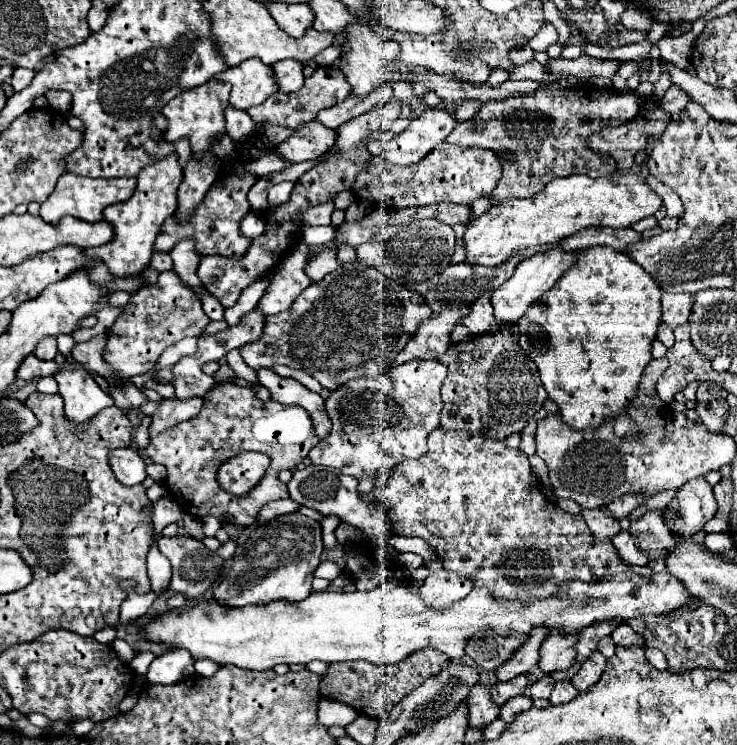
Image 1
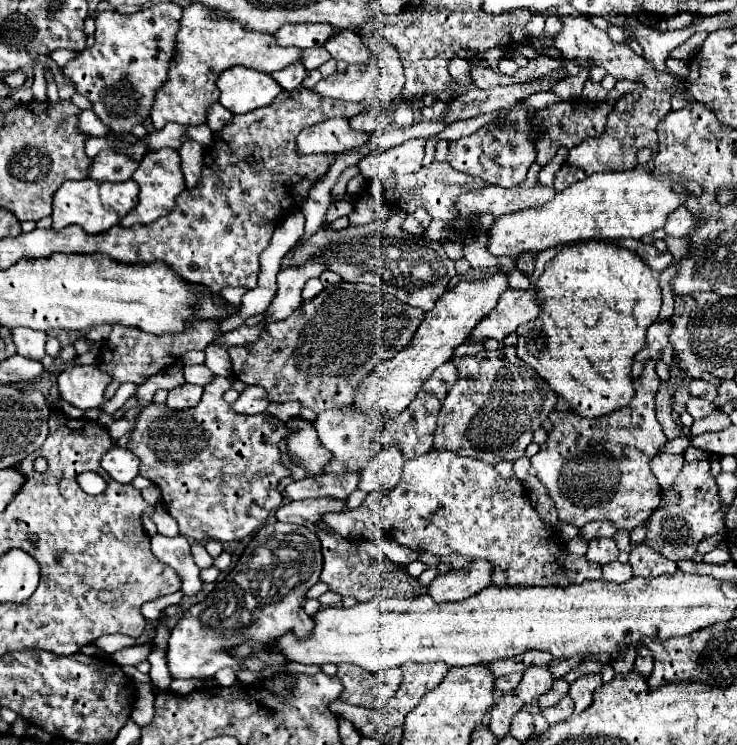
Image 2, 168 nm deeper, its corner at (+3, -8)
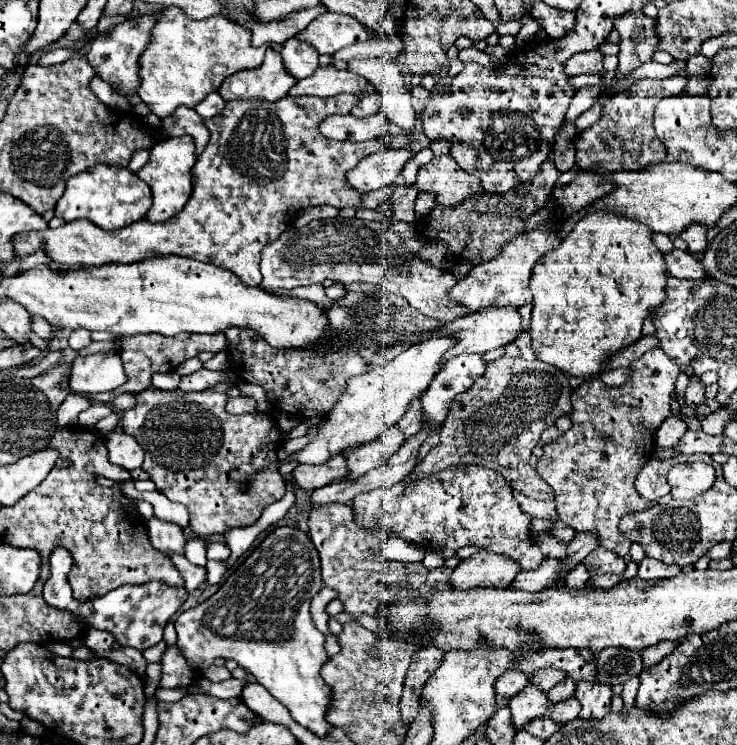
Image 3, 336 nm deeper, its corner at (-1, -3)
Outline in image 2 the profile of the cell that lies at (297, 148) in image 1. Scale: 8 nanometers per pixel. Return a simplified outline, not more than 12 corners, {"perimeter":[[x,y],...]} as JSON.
{"perimeter":[[345,118],[297,136],[297,154],[337,154],[367,142]]}

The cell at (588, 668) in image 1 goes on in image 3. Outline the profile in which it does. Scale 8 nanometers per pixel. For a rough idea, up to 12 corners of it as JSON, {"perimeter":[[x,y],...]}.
{"perimeter":[[577,683],[581,719],[601,721],[611,707],[611,687]]}

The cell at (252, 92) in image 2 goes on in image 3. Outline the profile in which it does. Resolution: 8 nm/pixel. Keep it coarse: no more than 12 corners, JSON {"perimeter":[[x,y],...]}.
{"perimeter":[[267,49],[261,67],[233,73],[219,93],[277,101],[297,83],[281,55]]}

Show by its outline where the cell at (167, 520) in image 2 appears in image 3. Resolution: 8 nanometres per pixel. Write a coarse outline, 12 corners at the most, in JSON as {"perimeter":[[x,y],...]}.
{"perimeter":[[159,491],[141,493],[159,519],[189,525],[187,507]]}

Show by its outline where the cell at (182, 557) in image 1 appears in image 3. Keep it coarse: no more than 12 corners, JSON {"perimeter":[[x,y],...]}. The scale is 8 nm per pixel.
{"perimeter":[[145,521],[155,549],[183,553],[187,539],[179,525]]}

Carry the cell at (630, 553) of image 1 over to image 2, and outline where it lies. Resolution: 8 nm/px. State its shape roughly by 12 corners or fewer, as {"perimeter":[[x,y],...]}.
{"perimeter":[[629,562],[603,566],[603,580],[627,582],[633,576]]}

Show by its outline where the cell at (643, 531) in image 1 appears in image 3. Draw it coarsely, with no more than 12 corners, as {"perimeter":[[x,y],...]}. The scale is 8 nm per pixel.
{"perimeter":[[645,557],[637,577],[645,581],[669,579],[681,569],[677,565]]}

